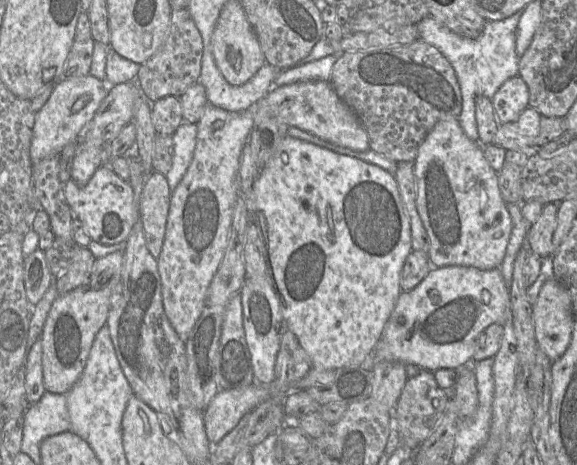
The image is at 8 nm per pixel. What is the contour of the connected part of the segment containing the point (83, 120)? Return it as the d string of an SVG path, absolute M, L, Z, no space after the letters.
M93 75L66 77L56 84L49 99L35 117L30 147L32 163L59 155L65 146L78 139L91 123L109 89L113 86Z

